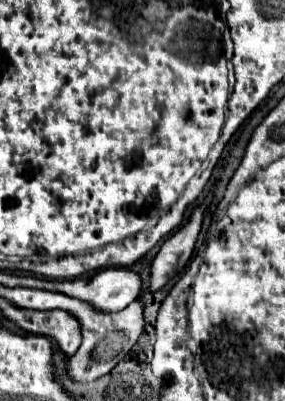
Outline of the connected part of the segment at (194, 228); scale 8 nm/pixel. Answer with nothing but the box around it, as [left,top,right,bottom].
[149,204,205,292]

